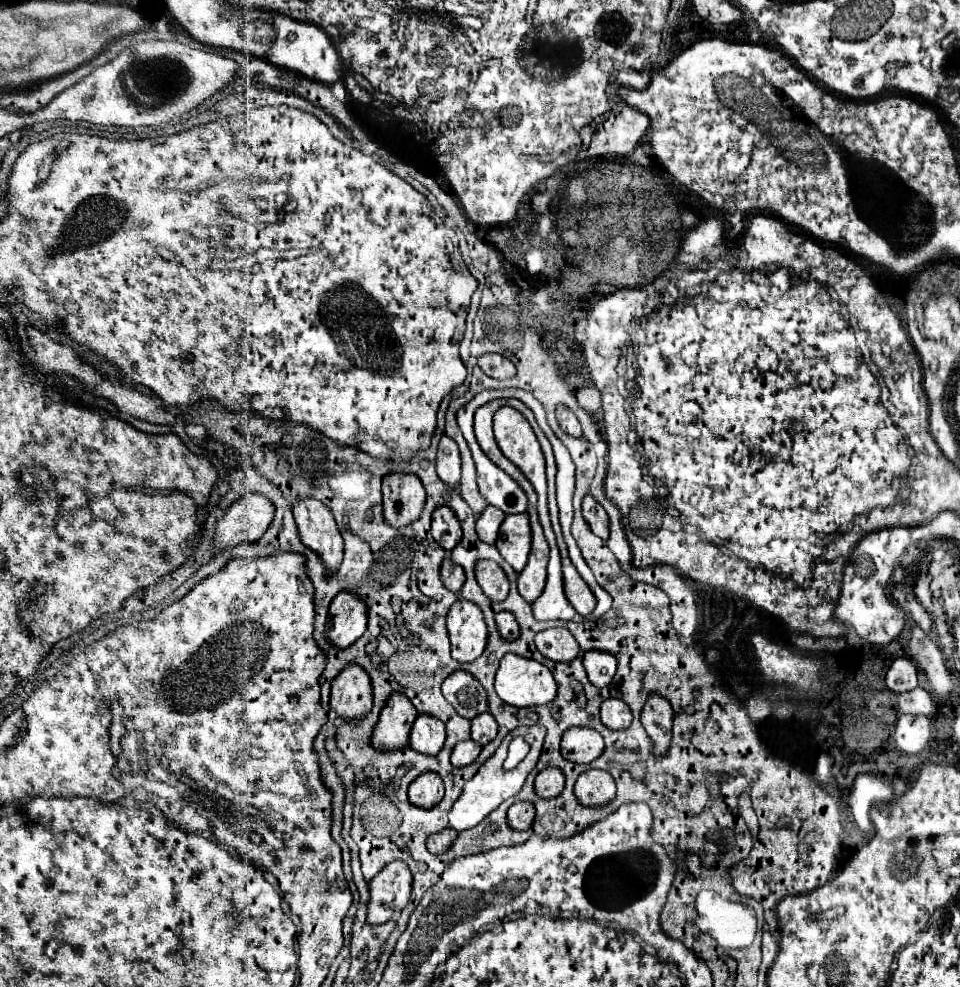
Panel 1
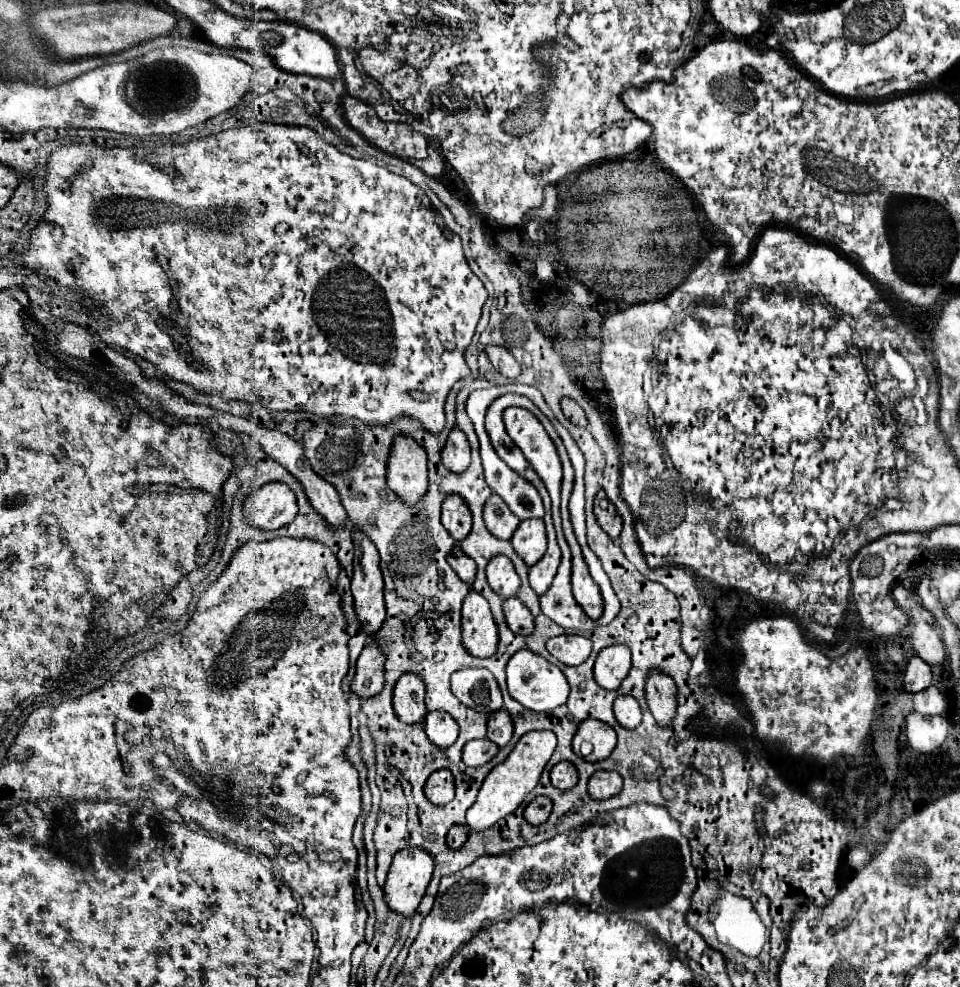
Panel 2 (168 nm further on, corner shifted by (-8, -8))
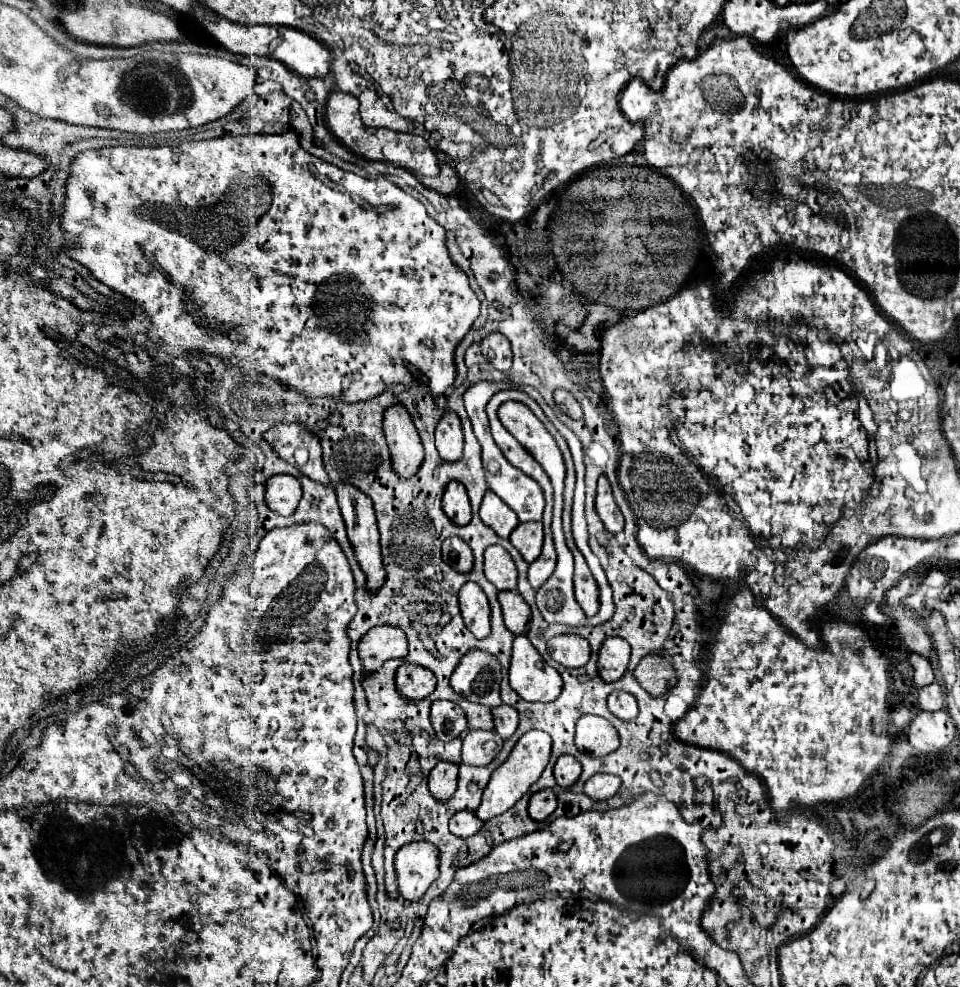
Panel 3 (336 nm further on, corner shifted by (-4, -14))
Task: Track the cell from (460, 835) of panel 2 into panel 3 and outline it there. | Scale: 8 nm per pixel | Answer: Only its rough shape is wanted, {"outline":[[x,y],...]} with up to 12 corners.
{"outline":[[458,812],[450,820],[450,832],[470,838],[482,828],[474,812]]}

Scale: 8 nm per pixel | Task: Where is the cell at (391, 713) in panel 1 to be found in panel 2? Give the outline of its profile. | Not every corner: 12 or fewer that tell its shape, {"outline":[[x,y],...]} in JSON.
{"outline":[[402,674],[394,686],[394,710],[402,722],[426,716],[426,686]]}

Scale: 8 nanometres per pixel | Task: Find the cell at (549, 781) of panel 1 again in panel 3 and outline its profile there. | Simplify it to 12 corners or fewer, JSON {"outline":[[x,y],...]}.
{"outline":[[560,756],[554,768],[556,784],[568,790],[582,766],[572,756]]}

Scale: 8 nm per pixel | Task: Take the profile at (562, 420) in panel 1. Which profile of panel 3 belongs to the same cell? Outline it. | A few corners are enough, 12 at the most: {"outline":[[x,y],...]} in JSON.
{"outline":[[554,392],[554,402],[572,420],[582,420],[582,408],[570,392]]}

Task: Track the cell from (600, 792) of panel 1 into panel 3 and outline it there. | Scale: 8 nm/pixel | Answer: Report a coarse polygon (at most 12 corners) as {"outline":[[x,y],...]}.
{"outline":[[594,774],[584,784],[592,800],[608,800],[620,788],[614,774]]}

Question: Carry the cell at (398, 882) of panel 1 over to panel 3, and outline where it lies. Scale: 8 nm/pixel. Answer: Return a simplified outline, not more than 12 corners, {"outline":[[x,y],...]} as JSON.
{"outline":[[412,842],[394,858],[398,894],[418,902],[438,878],[438,852]]}

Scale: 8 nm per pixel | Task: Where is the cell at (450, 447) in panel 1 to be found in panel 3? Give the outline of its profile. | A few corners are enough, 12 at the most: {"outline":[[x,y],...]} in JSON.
{"outline":[[446,412],[436,428],[444,462],[458,462],[464,450],[460,418]]}

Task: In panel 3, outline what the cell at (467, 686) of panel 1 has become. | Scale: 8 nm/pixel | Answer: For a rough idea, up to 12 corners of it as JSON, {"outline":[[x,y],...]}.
{"outline":[[474,650],[450,686],[468,702],[502,704],[498,660]]}

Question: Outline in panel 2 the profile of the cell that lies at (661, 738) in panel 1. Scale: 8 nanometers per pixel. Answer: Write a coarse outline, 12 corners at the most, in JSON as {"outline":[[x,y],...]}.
{"outline":[[650,670],[646,700],[660,726],[676,714],[676,682]]}

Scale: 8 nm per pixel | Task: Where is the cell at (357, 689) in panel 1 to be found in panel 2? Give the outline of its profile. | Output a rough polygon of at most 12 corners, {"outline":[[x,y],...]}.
{"outline":[[372,638],[356,664],[352,690],[362,700],[384,686],[386,654]]}

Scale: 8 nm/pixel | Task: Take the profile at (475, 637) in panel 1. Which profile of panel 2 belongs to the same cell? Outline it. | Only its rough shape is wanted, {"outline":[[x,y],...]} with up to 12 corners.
{"outline":[[470,590],[462,638],[476,658],[492,656],[498,628],[488,600]]}

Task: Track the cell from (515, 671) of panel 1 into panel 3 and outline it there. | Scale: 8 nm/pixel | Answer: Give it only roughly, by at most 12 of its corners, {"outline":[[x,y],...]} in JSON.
{"outline":[[526,636],[514,638],[508,680],[526,702],[554,702],[564,684]]}

